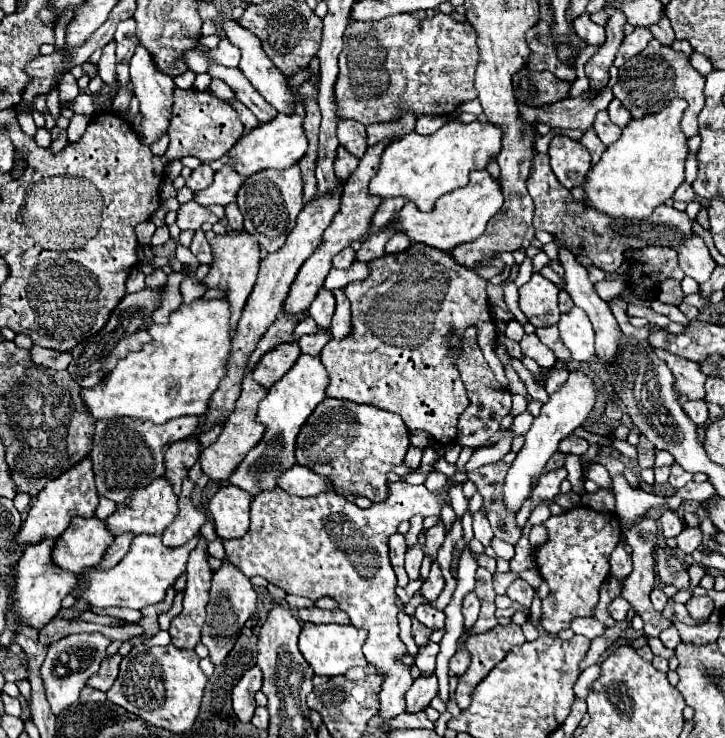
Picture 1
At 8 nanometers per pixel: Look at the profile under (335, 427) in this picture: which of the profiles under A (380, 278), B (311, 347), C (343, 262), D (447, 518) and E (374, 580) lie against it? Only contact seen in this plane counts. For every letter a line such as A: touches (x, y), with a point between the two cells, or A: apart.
A: touches (374, 406)
B: apart
C: apart
D: apart
E: touches (387, 494)

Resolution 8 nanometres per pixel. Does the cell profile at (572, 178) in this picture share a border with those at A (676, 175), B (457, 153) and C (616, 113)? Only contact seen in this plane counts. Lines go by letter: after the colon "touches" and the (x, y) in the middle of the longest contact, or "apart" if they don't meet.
A: touches (586, 175)
B: apart
C: apart

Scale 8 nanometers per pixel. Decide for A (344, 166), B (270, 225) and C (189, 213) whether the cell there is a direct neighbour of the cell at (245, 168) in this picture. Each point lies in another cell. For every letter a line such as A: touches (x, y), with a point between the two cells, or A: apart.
A: apart
B: touches (272, 168)
C: apart

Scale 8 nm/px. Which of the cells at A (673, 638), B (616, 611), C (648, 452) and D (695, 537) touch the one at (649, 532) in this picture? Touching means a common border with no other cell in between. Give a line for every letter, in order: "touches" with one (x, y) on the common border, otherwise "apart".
A: touches (664, 630)
B: touches (626, 600)
C: apart
D: apart

